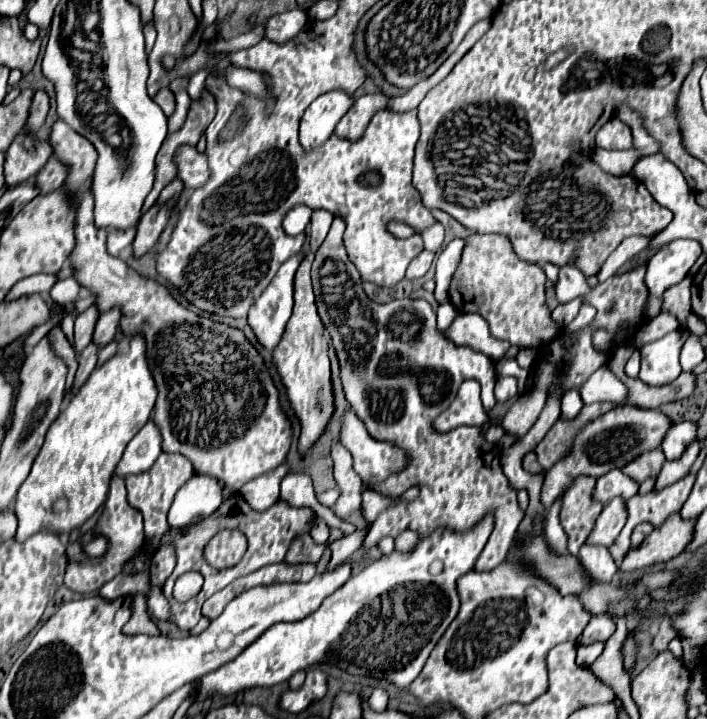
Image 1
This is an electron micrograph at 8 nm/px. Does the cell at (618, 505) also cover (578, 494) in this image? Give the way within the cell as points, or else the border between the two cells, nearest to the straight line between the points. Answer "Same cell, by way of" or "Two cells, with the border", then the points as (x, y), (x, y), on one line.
Two cells, with the border (585, 544), (587, 533), (590, 533), (591, 529), (594, 527), (596, 518), (599, 516), (599, 513), (603, 510), (603, 505)

